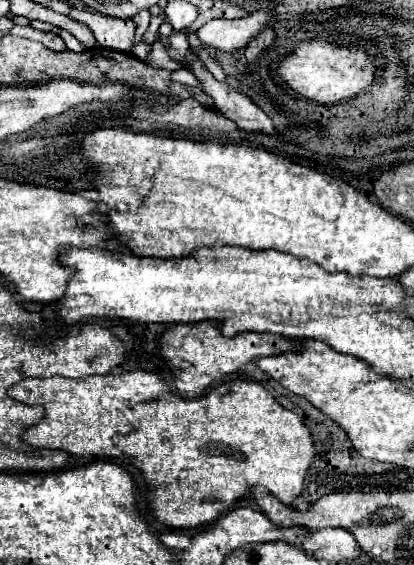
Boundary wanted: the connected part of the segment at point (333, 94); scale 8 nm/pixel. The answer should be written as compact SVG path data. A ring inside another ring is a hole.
M312 39L298 43L296 51L290 53L278 67L280 75L294 91L322 105L332 105L364 91L374 81L374 69L374 59L364 53L364 49L356 45L346 47L340 41L328 39Z

